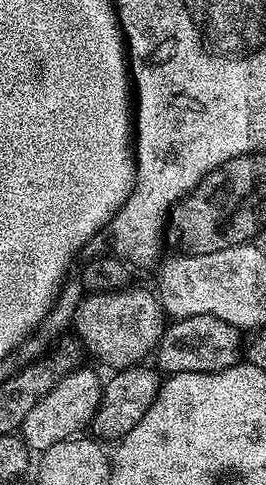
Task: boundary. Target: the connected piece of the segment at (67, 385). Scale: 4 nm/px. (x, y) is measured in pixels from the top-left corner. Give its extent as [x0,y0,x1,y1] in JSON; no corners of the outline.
[19,366,102,454]

